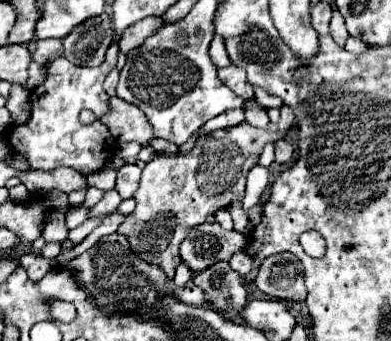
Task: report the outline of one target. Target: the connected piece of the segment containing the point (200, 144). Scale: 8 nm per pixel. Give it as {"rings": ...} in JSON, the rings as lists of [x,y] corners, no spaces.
{"rings":[[[281,107],[279,123],[269,123],[267,129],[251,127],[247,121],[229,127],[217,129],[209,135],[201,135],[195,143],[193,151],[187,155],[155,155],[145,167],[141,175],[141,183],[135,199],[135,209],[121,223],[119,233],[127,237],[131,251],[145,263],[157,265],[167,275],[167,291],[175,295],[175,299],[187,305],[205,305],[203,291],[193,283],[185,287],[177,287],[173,283],[173,275],[179,259],[179,243],[185,239],[187,231],[199,223],[203,223],[215,211],[231,205],[233,201],[241,201],[245,195],[247,173],[257,165],[259,155],[267,143],[275,143],[285,139],[289,129],[295,123],[295,115],[291,107]]]}

